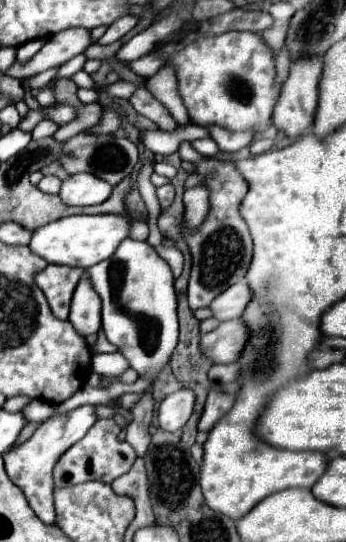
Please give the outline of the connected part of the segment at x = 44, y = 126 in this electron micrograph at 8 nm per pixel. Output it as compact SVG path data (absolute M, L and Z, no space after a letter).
M43 120L43 122L39 122L39 126L31 134L33 134L33 138L45 138L45 136L53 136L57 132L57 128L59 126L55 126L55 122Z

